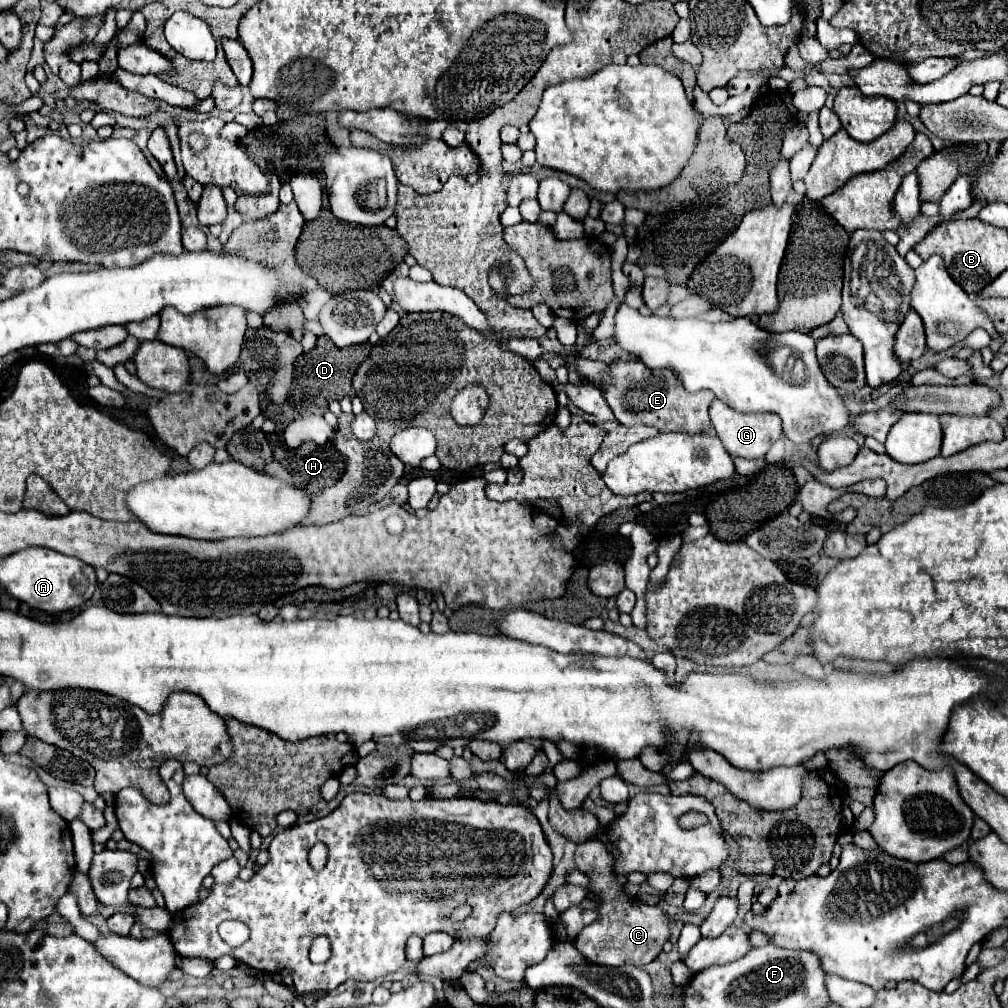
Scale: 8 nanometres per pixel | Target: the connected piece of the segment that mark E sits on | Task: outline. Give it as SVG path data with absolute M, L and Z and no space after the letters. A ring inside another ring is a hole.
M613 362L609 364L613 380L603 384L603 396L613 410L615 418L623 426L647 424L655 426L659 432L685 432L685 434L699 434L711 432L709 420L709 406L715 400L711 390L699 390L695 394L687 392L677 376L671 370L649 370L643 362Z

